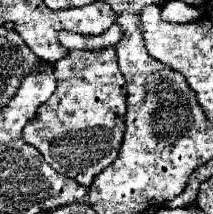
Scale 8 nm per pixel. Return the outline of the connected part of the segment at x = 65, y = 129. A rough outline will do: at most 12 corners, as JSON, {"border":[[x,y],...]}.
{"border":[[72,50],[22,138],[90,186],[116,160],[116,50]]}

